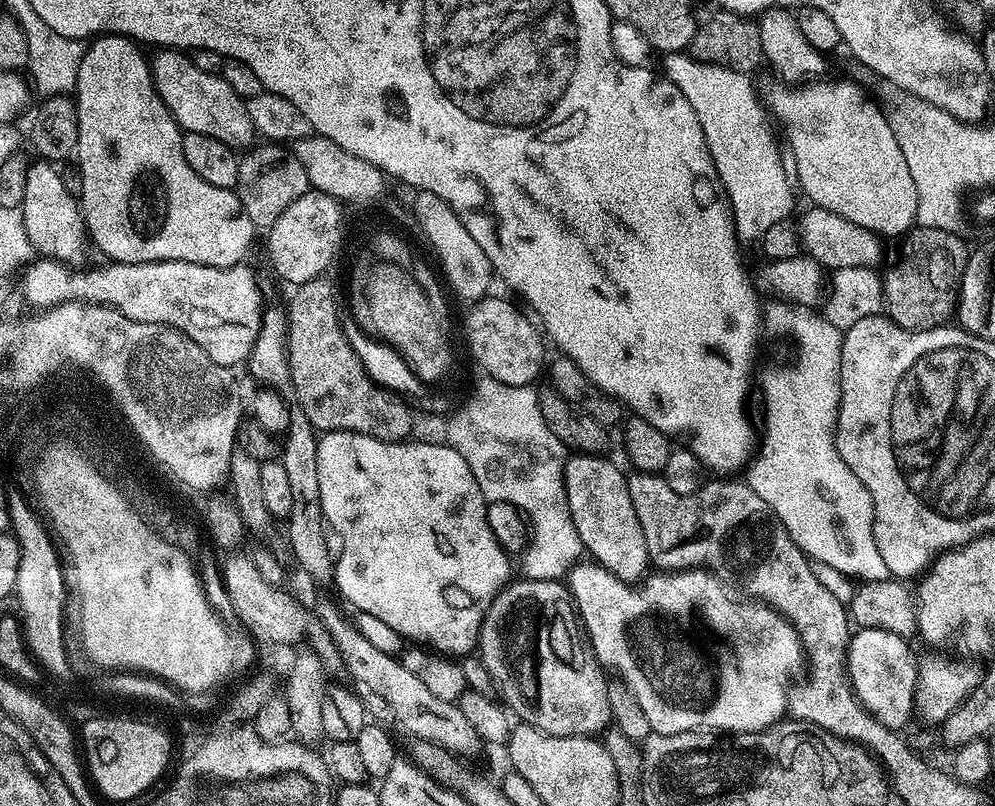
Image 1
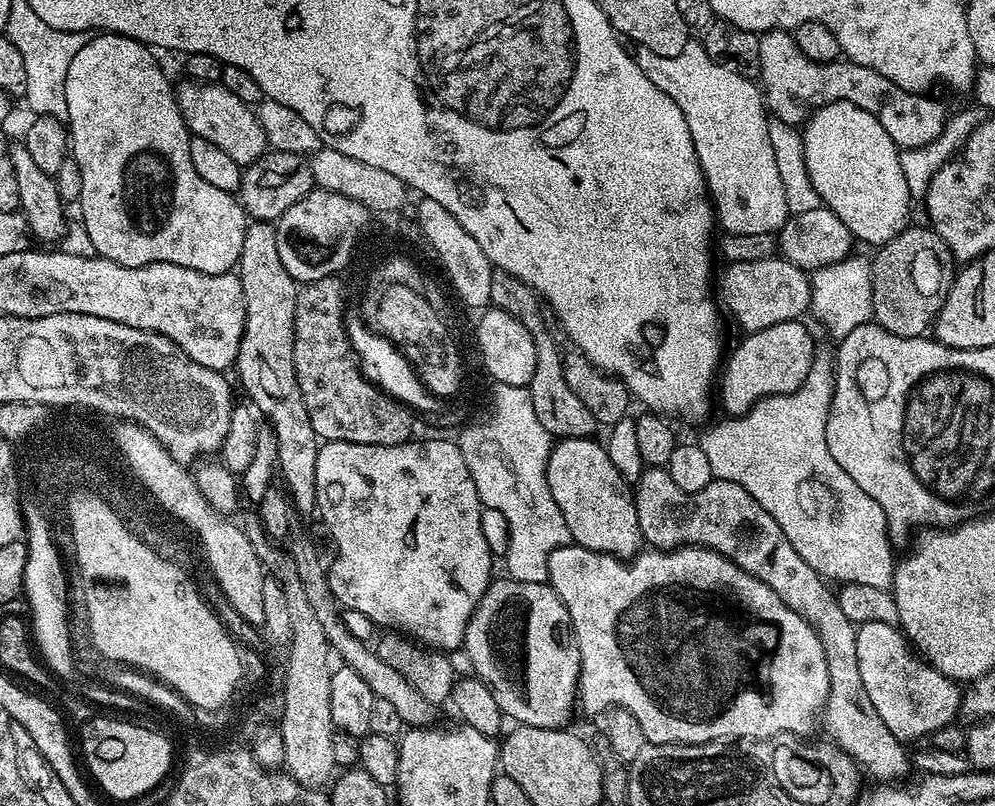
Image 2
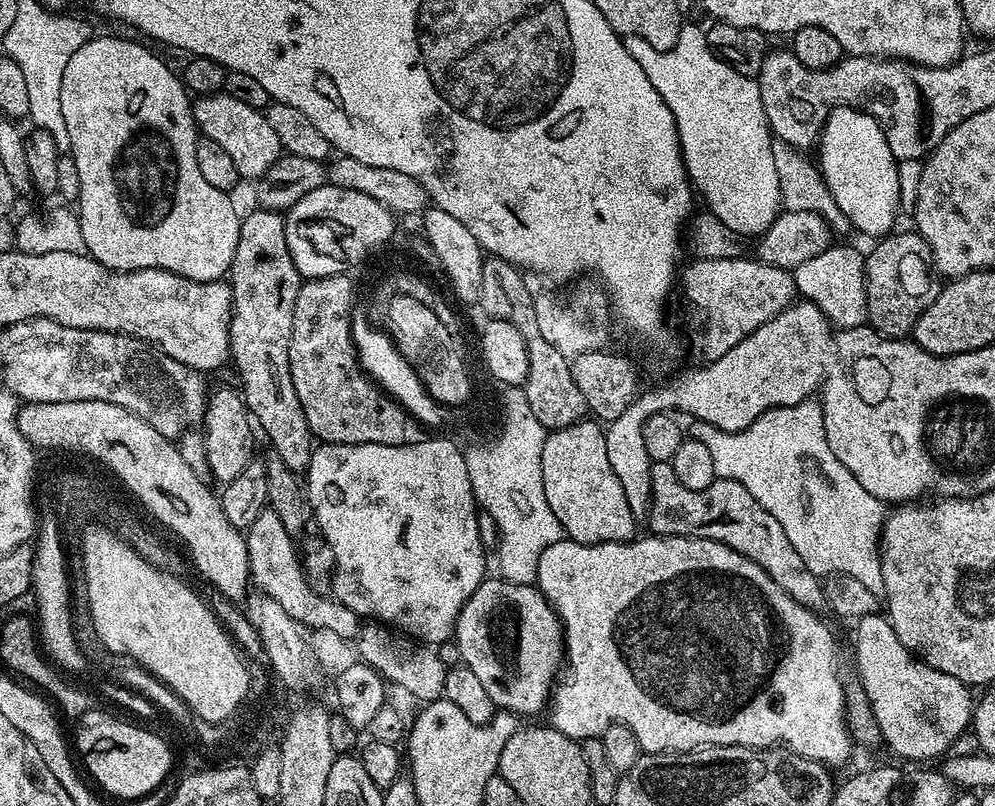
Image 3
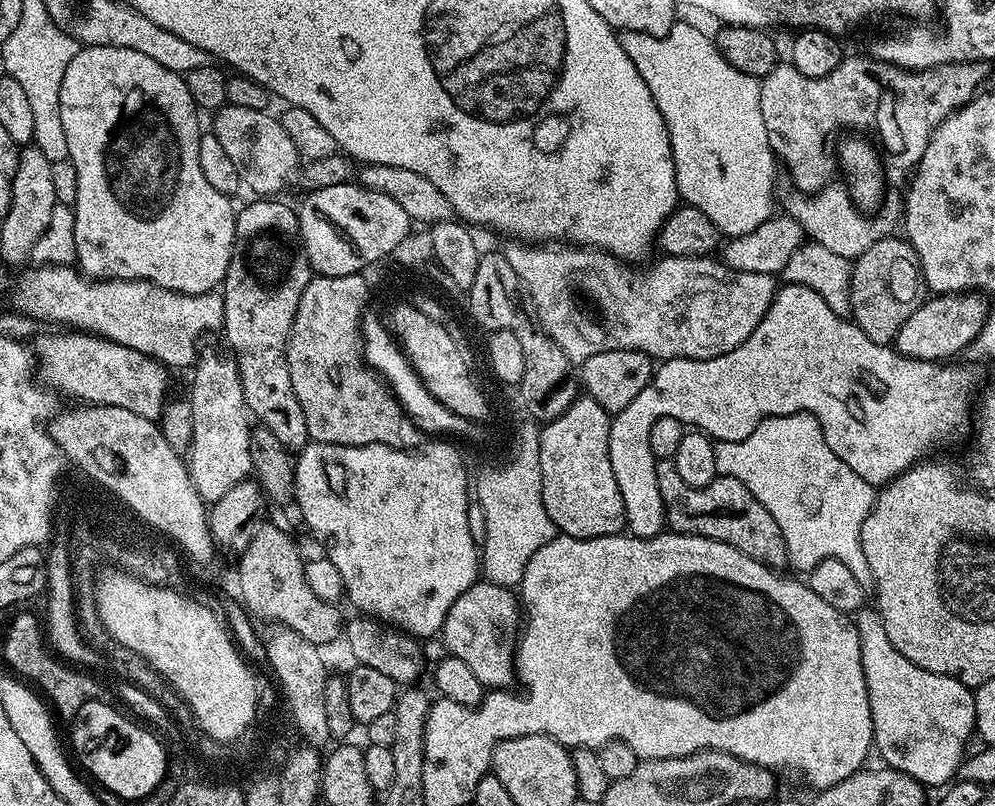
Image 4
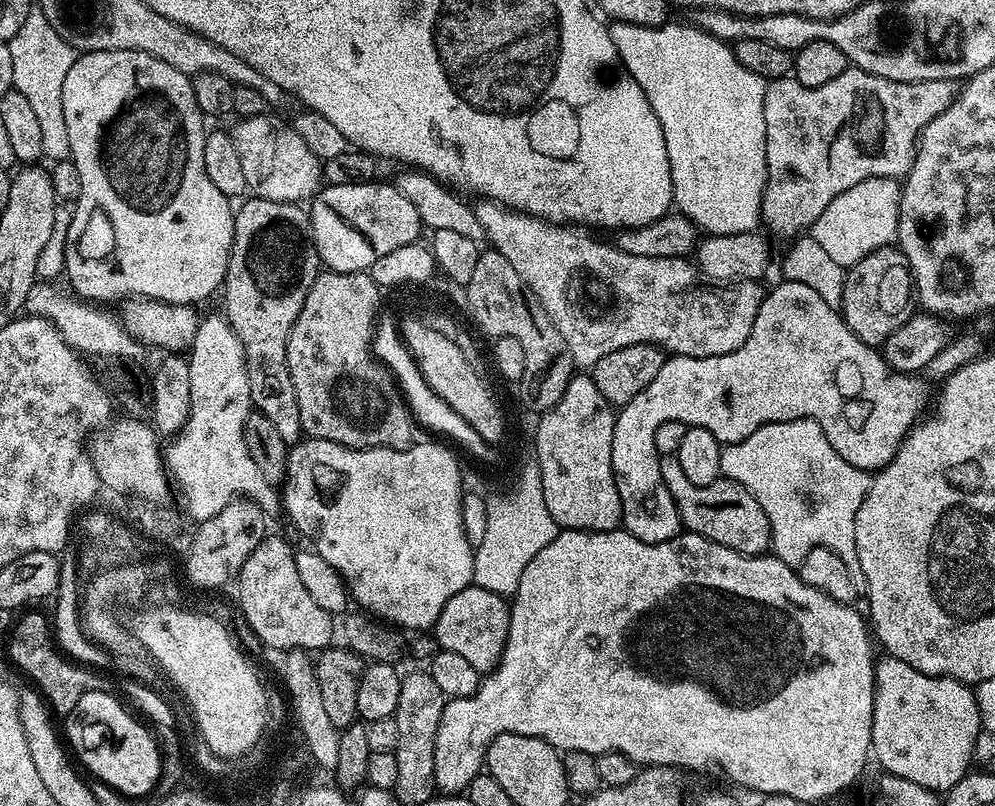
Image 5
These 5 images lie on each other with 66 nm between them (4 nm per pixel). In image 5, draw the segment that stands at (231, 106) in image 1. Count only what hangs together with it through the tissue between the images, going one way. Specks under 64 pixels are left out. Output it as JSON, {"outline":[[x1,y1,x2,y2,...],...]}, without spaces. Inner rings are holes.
{"outline":[[271,114,245,116,239,123,236,129,231,129,230,135,242,162,247,191,255,199,270,202,311,201,322,187,322,162,312,153,310,146,298,138,291,126,279,124]]}

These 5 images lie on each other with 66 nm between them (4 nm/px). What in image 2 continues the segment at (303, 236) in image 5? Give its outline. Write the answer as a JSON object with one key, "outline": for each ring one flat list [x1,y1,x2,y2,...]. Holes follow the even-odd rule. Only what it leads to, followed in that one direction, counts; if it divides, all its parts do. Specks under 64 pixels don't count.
{"outline":[[249,223,242,238,238,275,246,302,246,322,234,372,240,375,245,394,256,403,255,411,268,419,267,427,274,438,278,438,276,467,279,479,284,479,291,507,299,515,300,512,304,516,311,512,313,515,317,511,316,479,321,441,314,426,310,426,310,414,306,414,306,402,302,402,302,390,298,390,298,378,294,374,294,306,298,284,286,266,282,266,275,223]]}

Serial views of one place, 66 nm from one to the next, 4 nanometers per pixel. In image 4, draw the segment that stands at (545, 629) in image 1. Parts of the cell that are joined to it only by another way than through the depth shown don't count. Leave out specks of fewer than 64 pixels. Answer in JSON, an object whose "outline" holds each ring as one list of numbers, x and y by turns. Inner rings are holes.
{"outline":[[481,579,472,584,460,595,458,602,450,606,450,614,446,614,446,622,442,629,444,644,447,651,453,656,462,658,470,671,478,677,478,682,484,684,488,690,508,690,513,687,516,675,516,645,522,631,522,604,517,593,510,588,504,588,500,584,491,584,488,579]]}

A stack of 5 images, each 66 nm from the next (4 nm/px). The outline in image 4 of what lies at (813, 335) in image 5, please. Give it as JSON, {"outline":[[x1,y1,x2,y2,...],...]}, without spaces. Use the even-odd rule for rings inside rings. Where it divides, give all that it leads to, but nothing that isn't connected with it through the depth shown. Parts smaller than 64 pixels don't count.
{"outline":[[785,283,783,286,777,287,776,297,770,302,770,310,766,310,762,322,758,322,758,326,754,326,754,334,750,334,750,338,746,338,746,342,742,342,742,346,738,346,713,360,666,360,653,371,652,380,644,387,642,394,638,394,638,398,634,398,634,402,630,402,630,406,626,406,626,410,615,413,616,417,620,419,620,428,614,427,613,424,610,426,610,460,620,460,620,470,642,467,644,464,644,428,650,428,654,422,658,422,658,418,663,416,678,418,683,424,696,430,710,430,713,441,738,442,750,438,752,431,763,420,769,420,771,416,789,416,799,412,808,412,811,416,818,418,818,422,822,426,822,434,826,438,830,450,834,450,834,454,838,454,838,458,842,458,842,462,846,462,846,466,850,466,850,470,854,470,854,474,861,476,868,484,883,486,890,483,895,476,901,476,913,464,923,461,931,453,928,451,931,450,935,440,944,440,947,436,954,435,967,422,968,407,972,404,971,384,972,372,970,369,959,368,956,362,915,360,909,356,903,356,901,352,896,351,895,347,879,344,866,338,864,331,855,322,836,314,822,300,821,294,816,294,809,286]]}

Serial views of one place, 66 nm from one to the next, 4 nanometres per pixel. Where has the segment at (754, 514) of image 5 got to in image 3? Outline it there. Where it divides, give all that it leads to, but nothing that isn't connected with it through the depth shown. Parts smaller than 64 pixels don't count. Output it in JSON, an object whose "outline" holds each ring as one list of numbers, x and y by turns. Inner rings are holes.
{"outline":[[655,462,652,465,652,505,648,507,646,523,657,536,697,536,722,542,730,546,730,550,738,550,738,554,762,566,766,574,802,606,813,610,825,607,821,577,815,576,806,562,802,562,798,550,790,546,790,538,786,538,774,514,767,512,737,480,717,478,706,490,686,490,686,486,678,482,671,463]]}

